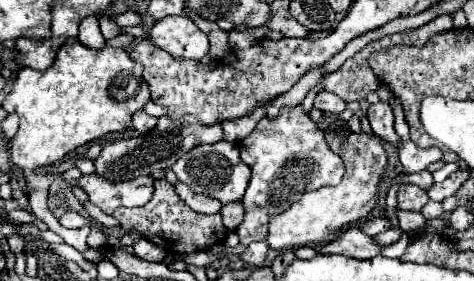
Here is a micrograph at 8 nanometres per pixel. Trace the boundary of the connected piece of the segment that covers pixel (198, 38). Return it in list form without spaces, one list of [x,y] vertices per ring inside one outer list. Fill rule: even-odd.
[[[168,16],[154,22],[152,42],[172,56],[202,60],[208,52],[208,36],[188,16]]]

